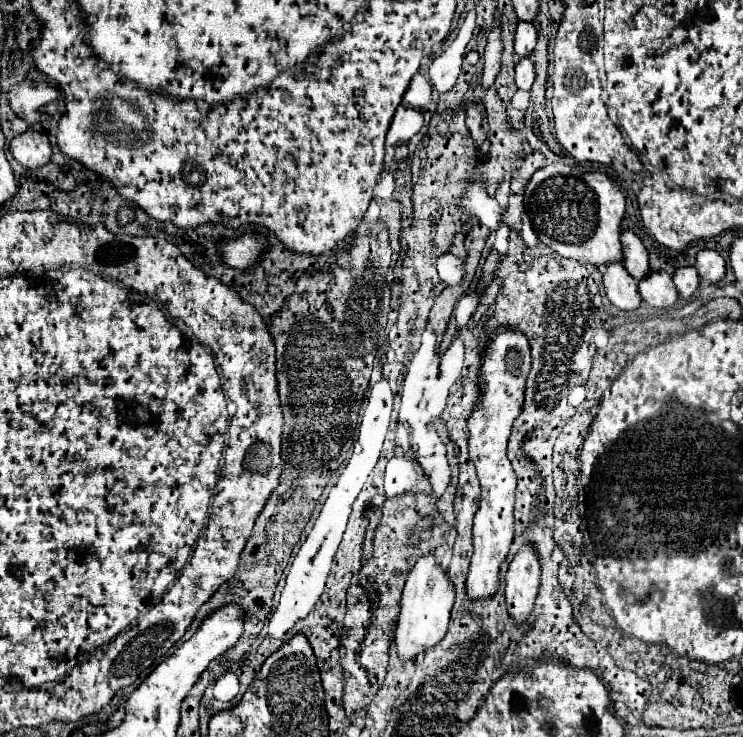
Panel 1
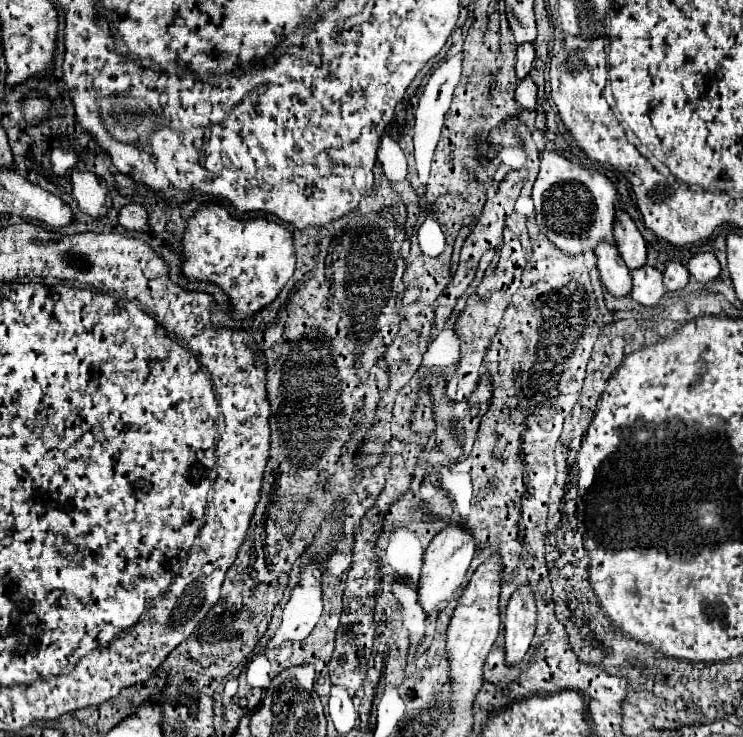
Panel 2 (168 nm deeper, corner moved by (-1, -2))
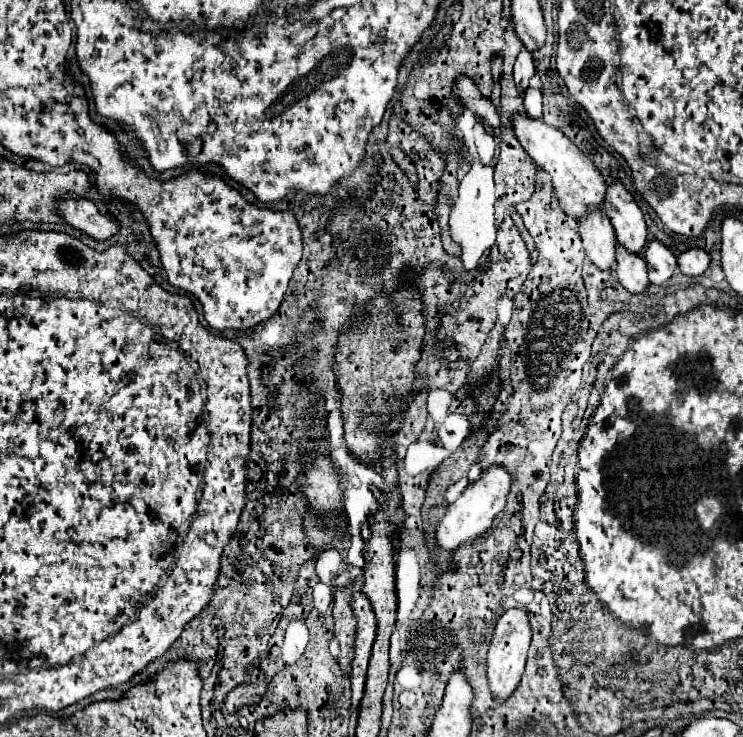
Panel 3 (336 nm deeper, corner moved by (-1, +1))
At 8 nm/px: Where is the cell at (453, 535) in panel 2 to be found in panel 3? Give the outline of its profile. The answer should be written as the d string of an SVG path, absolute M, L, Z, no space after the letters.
M488 467L480 473L480 477L470 483L456 501L452 501L448 507L446 507L446 513L436 529L436 539L438 539L438 545L446 551L454 551L458 549L462 543L466 541L472 541L476 537L480 537L484 531L490 529L494 517L506 507L506 499L510 495L510 485L512 485L512 477L510 473L506 471L506 467Z

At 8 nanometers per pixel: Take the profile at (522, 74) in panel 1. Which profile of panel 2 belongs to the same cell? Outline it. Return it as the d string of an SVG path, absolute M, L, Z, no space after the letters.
M530 76L520 80L520 84L516 88L516 102L528 110L532 110L536 106L536 84Z

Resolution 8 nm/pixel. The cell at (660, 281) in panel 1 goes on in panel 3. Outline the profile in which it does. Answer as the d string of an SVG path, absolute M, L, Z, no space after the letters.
M616 243L616 275L618 281L630 291L630 293L642 293L650 281L648 281L648 271L646 271L646 263L642 257L628 253L622 257L622 253L628 253L628 249L624 249L620 243Z

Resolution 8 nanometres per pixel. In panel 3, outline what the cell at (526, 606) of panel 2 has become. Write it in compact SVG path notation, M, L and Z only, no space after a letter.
M510 609L498 619L498 623L494 627L490 649L488 649L488 655L486 655L488 687L490 687L490 693L496 701L504 703L514 693L514 689L518 687L518 683L522 679L522 673L524 673L530 639L532 639L532 629L530 629L530 623L528 623L528 615L524 611Z

